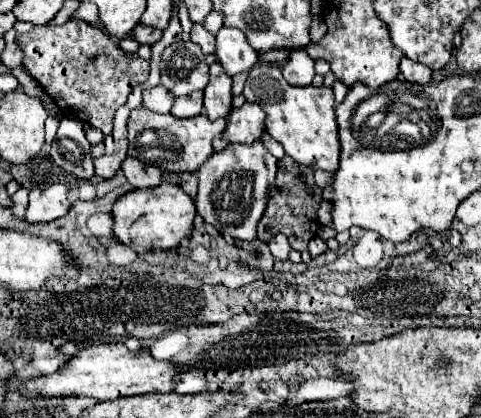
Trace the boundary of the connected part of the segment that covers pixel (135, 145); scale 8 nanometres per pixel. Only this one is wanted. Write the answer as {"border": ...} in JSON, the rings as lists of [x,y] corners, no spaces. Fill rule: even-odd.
{"border":[[[145,108],[131,110],[127,130],[129,130],[129,156],[143,164],[157,166],[167,174],[175,172],[197,172],[213,154],[213,138],[219,136],[227,126],[225,118],[211,122],[203,114],[193,118],[173,118],[171,114],[155,114]]]}

